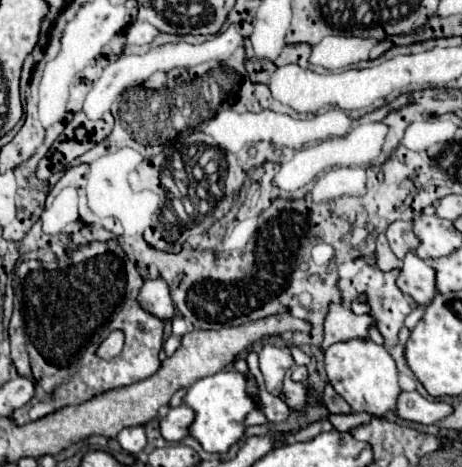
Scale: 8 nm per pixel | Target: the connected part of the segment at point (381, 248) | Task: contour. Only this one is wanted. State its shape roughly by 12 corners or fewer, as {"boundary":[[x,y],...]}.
{"boundary":[[385,235],[377,237],[377,267],[399,269],[401,261],[391,251]]}

